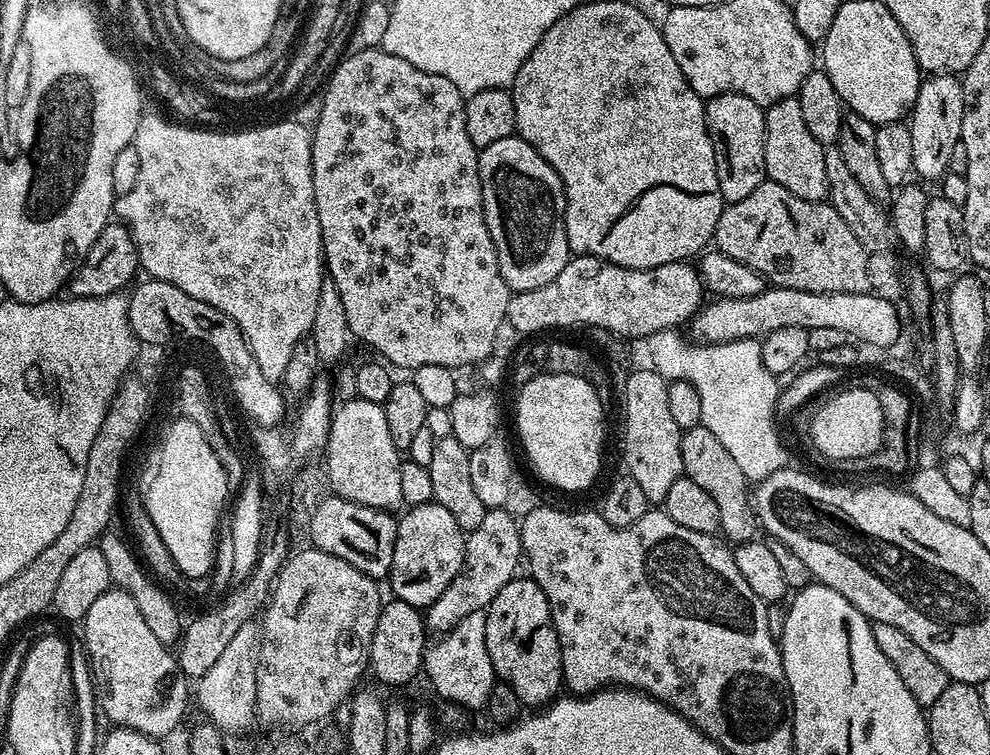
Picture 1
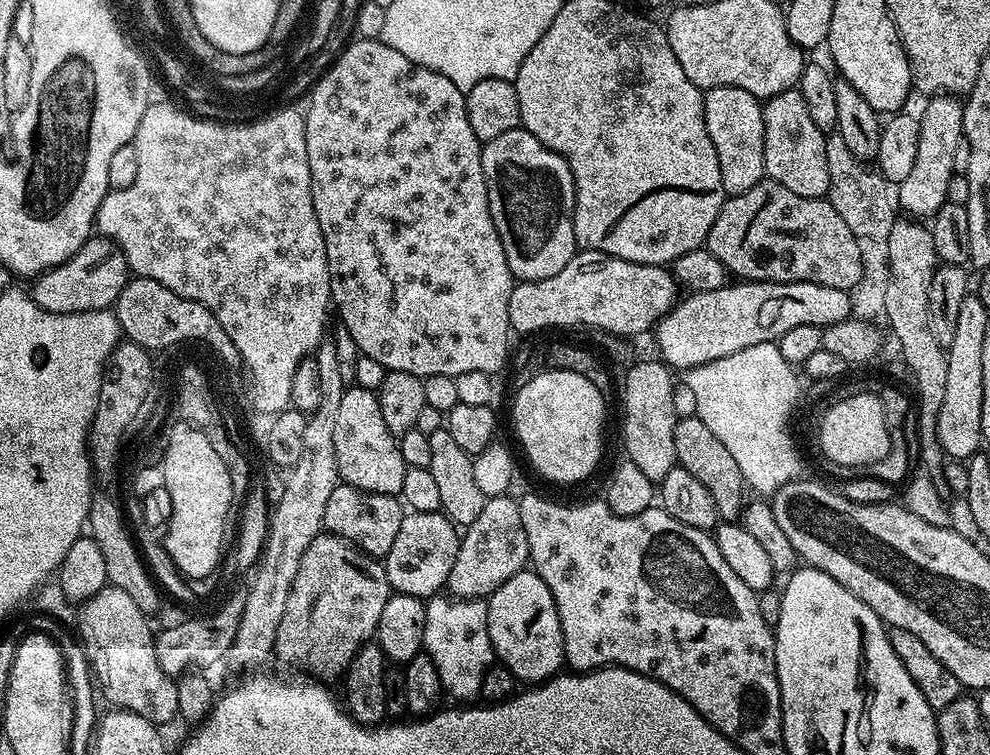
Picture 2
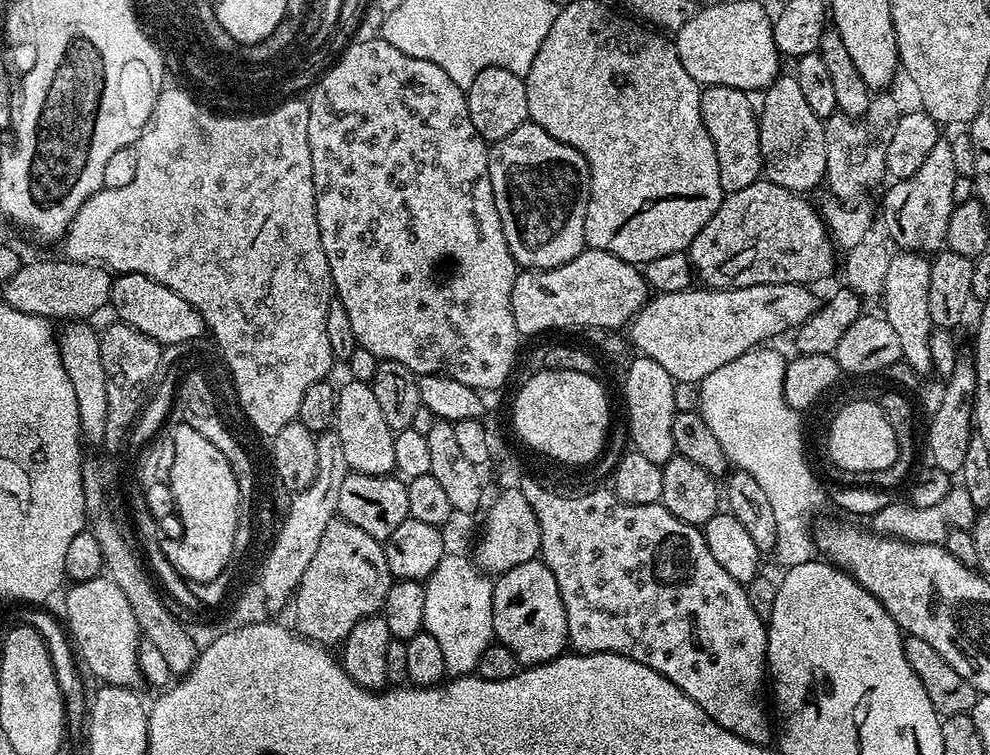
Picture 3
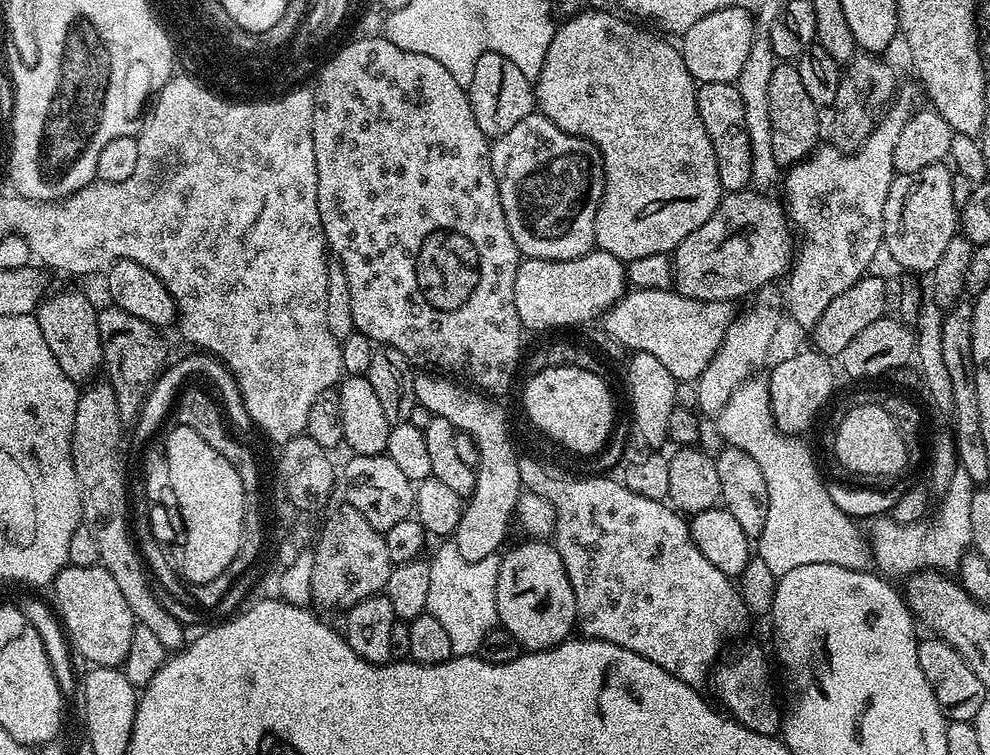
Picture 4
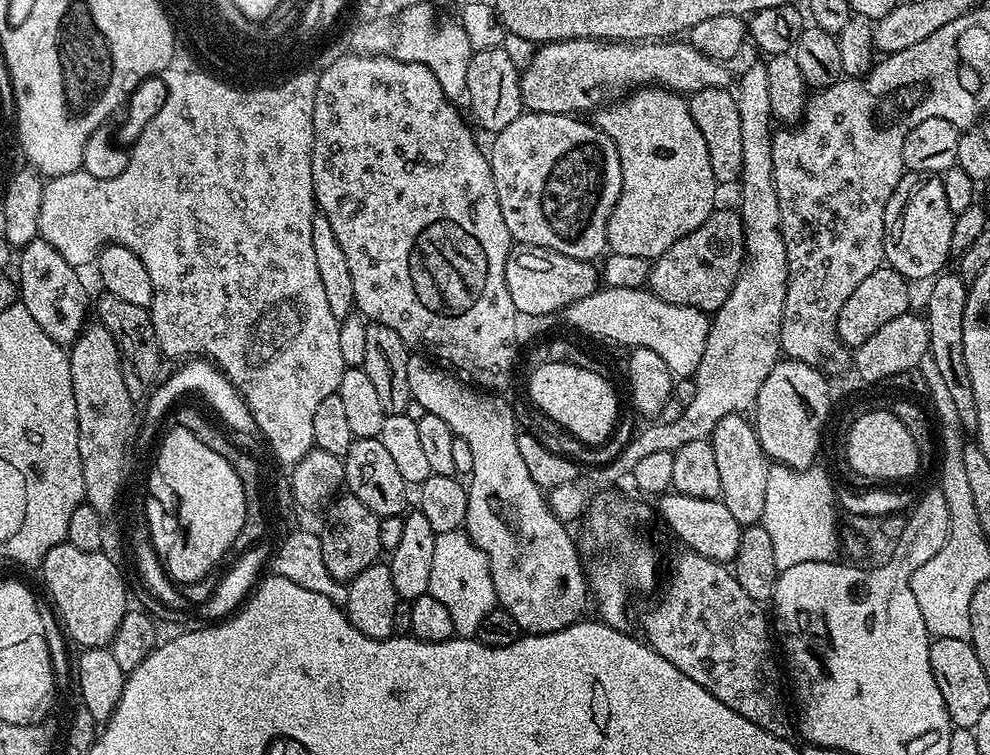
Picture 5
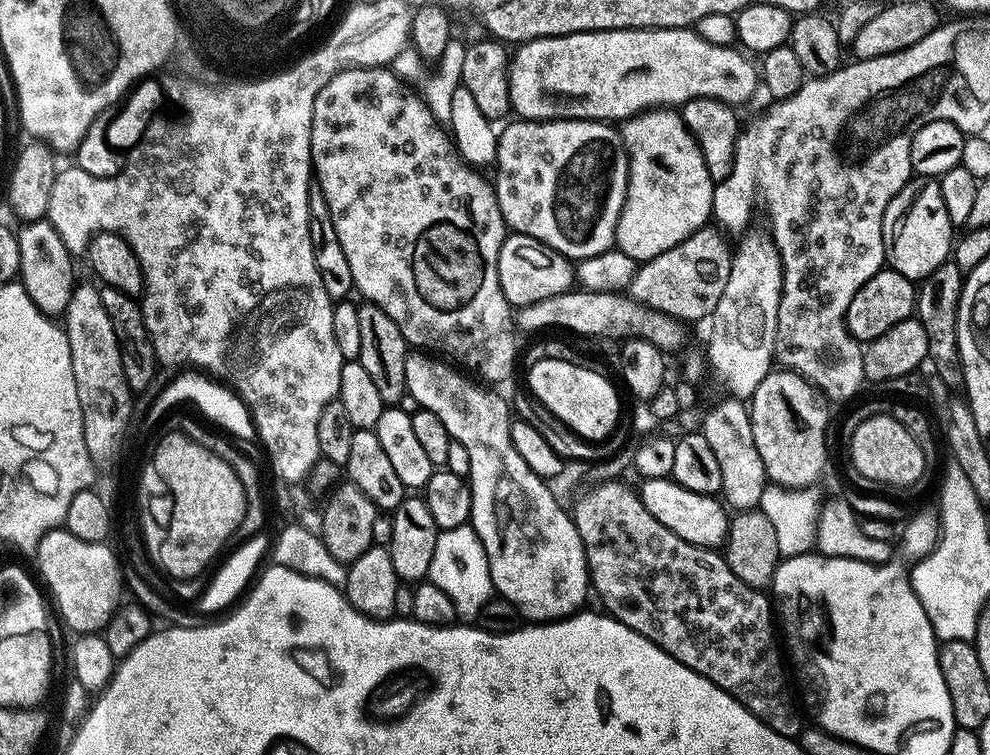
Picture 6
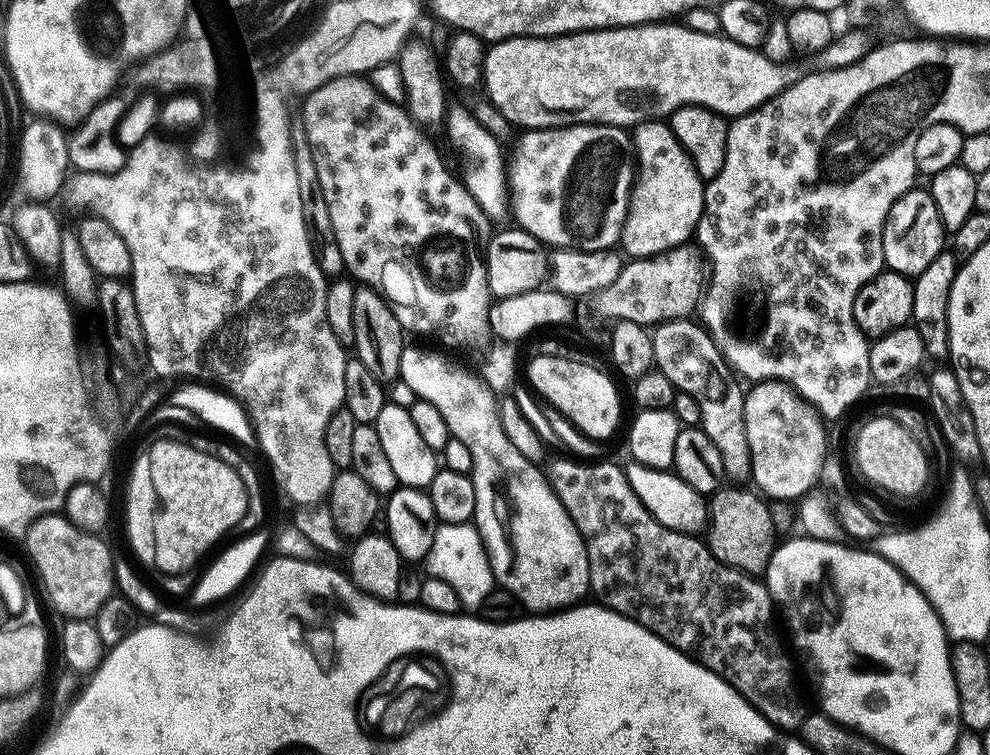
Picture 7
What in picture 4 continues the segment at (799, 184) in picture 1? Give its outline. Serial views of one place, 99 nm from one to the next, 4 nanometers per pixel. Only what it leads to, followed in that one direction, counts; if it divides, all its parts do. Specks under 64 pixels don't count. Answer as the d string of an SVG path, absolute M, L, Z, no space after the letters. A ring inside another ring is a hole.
M780 62L773 70L769 88L769 112L771 145L778 164L791 166L807 160L821 143L821 113L816 104L810 102L810 94L806 94L806 86L802 83L802 74L798 74L795 63Z

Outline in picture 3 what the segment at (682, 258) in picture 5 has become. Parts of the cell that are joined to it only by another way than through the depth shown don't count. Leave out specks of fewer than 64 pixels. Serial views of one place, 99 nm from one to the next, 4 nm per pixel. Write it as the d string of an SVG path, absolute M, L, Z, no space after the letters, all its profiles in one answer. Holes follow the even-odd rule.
M767 178L756 180L746 190L727 193L690 249L699 283L709 288L759 284L812 286L815 280L826 279L836 268L837 249L821 209L808 199L807 195L786 190Z

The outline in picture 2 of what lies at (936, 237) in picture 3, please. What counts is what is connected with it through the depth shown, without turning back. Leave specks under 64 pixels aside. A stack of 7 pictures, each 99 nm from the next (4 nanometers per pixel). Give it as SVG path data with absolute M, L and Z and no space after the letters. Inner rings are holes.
M936 94L929 100L932 101L925 106L924 113L918 116L918 158L914 158L909 176L898 185L899 207L904 207L912 218L931 218L947 201L946 186L954 175L954 154L958 151L958 142L964 139L963 103L952 94Z

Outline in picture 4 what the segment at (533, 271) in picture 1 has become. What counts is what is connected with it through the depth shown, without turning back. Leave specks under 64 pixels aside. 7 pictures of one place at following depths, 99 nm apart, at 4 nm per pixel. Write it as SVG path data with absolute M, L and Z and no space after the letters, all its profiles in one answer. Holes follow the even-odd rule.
M539 114L522 118L522 122L518 122L518 126L506 130L506 134L495 137L491 141L490 147L492 149L492 173L498 182L502 210L506 214L506 226L510 226L510 234L514 238L516 249L525 257L533 260L569 260L570 258L578 258L579 256L586 255L587 252L593 251L596 243L594 218L596 217L596 211L604 193L604 163L600 157L600 151L594 147L590 147L588 141L582 139L580 136L566 134L558 126L554 126L554 122L550 122L550 118Z

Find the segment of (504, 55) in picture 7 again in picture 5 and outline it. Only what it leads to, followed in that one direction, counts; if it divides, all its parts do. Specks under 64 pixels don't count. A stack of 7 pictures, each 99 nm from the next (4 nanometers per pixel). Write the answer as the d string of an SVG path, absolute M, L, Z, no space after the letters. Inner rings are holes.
M554 40L551 44L541 44L533 51L532 59L523 65L520 73L520 89L524 107L529 112L588 114L584 112L591 113L597 106L605 103L604 96L616 98L627 90L635 90L641 86L659 86L681 94L691 94L703 88L729 87L727 63L711 60L709 56L699 52L691 42L676 43L680 42Z

